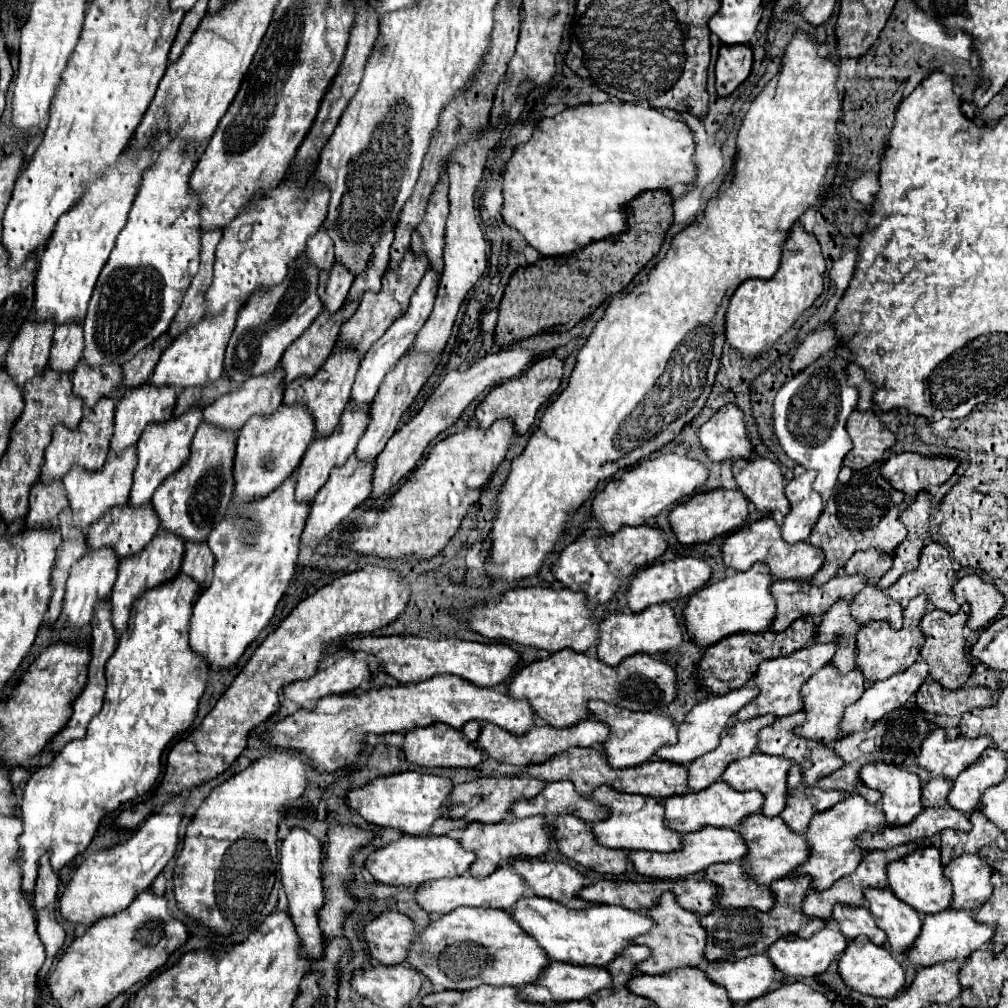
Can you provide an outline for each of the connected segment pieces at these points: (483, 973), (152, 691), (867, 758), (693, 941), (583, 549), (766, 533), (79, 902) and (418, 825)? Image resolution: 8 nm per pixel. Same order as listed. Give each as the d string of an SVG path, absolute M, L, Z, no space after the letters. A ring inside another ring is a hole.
M460 907L430 921L428 927L412 939L408 959L412 969L422 973L434 991L474 989L454 985L510 985L522 987L536 981L536 975L550 963L546 953L512 921L506 911Z
M178 573L172 581L166 581L164 585L158 585L156 589L148 589L148 593L142 593L134 603L132 603L130 621L128 621L128 629L124 633L120 633L120 641L118 641L118 649L114 651L114 655L108 659L106 663L106 679L108 679L108 689L106 689L106 695L104 695L104 707L102 711L90 721L88 725L88 733L82 741L70 741L66 745L64 751L60 751L60 755L54 757L54 761L48 765L48 767L42 767L38 769L28 785L26 785L26 791L24 791L24 801L22 801L22 823L24 823L24 833L18 837L18 843L20 843L20 851L22 853L22 889L26 893L28 899L32 899L32 889L34 889L34 881L36 881L36 875L38 875L38 859L46 853L46 851L52 851L52 869L54 871L60 871L68 861L72 861L78 853L84 853L86 847L90 845L102 817L114 809L118 809L122 803L126 801L132 801L140 795L146 795L152 785L156 783L158 775L160 775L160 757L162 757L162 751L166 749L166 745L180 733L184 733L194 717L196 717L196 711L198 711L198 701L206 689L206 679L208 679L208 665L204 661L204 657L200 657L196 651L192 651L190 643L188 643L188 631L190 631L190 617L192 617L192 605L200 593L200 583L196 583L192 577L184 575L184 573Z
M904 705L904 709L898 709L896 713L888 713L888 717L884 717L884 721L878 721L868 733L856 733L854 737L842 737L834 743L834 751L836 755L842 757L844 765L840 769L836 769L834 773L818 779L818 787L820 789L838 789L838 791L846 791L850 795L862 795L870 805L874 805L876 801L880 801L880 793L868 789L860 779L858 779L858 769L866 763L876 763L876 761L884 761L884 763L892 763L892 765L902 765L902 761L910 755L910 753L918 753L920 745L924 741L924 737L934 729L934 725L928 725L928 721L924 721L922 715L918 715L918 711L910 705Z
M664 893L656 905L652 905L646 911L648 917L652 917L654 927L636 937L636 945L646 945L650 949L650 957L636 965L636 973L648 973L648 975L660 975L666 969L678 969L678 967L704 967L704 943L706 943L706 933L700 927L698 919L694 913L688 913L686 909L680 909L676 901L672 901L672 893Z
M622 527L612 535L592 529L570 543L552 565L554 577L572 591L582 591L588 603L608 603L618 587L638 569L648 567L666 551L666 535L658 527Z
M764 517L756 523L744 525L742 529L730 533L722 543L722 561L726 567L734 571L748 571L754 563L764 563L770 569L772 579L802 579L810 581L824 563L824 553L820 549L812 549L808 543L788 545L780 537L780 525L772 517Z
M170 801L160 813L150 815L138 831L134 831L126 841L114 845L112 849L92 853L72 875L60 897L60 915L72 927L88 929L102 917L110 917L128 909L136 893L142 893L150 887L156 875L166 867L174 857L178 847L178 827L182 821L184 803Z
M406 771L406 773L388 775L388 777L378 777L364 787L352 789L352 791L348 791L346 799L354 811L358 811L368 823L372 823L376 827L392 827L392 829L400 829L402 833L408 833L408 835L420 835L420 833L428 833L428 829L432 827L432 823L438 817L446 815L450 819L460 819L460 817L464 817L464 813L468 813L468 809L476 801L480 801L480 797L476 797L468 805L454 805L454 807L444 809L442 805L448 797L448 791L452 791L452 787L454 785L448 777Z

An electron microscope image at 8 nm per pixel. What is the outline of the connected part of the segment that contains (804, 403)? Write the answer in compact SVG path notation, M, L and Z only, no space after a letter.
M836 355L832 361L814 361L808 369L782 385L772 403L774 435L782 451L804 469L814 469L818 473L812 489L824 499L828 499L836 487L836 477L842 469L842 461L852 449L852 441L844 429L844 423L856 409L858 391L848 387L846 381L848 375L842 357Z

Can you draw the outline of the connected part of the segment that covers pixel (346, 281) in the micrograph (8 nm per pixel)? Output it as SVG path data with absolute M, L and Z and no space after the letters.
M334 263L332 269L324 271L322 275L324 277L320 279L318 295L320 295L322 303L324 303L324 307L330 313L334 313L334 311L338 311L344 305L344 301L348 297L348 291L352 287L354 275L346 267L342 267L338 263Z

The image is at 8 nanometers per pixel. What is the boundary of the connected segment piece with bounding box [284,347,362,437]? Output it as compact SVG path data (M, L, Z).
M350 347L350 349L334 349L332 351L332 357L328 357L328 361L324 361L322 369L316 373L316 375L310 375L310 377L298 377L296 381L292 381L288 387L286 387L286 393L284 393L284 403L286 405L292 405L292 403L298 403L302 401L310 415L314 417L314 425L316 425L316 437L326 437L332 433L332 429L338 425L340 421L340 415L346 407L346 403L350 401L350 391L352 391L352 383L354 383L354 377L358 373L358 367L360 367L360 357L356 355L356 351Z

